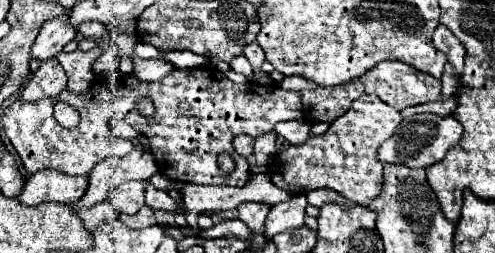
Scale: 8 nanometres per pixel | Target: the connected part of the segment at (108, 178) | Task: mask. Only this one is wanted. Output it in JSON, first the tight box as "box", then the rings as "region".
{"box":[72,144,158,212],"region":[[[138,144],[124,158],[108,158],[96,164],[96,168],[92,168],[88,174],[90,182],[84,196],[74,204],[72,210],[78,212],[82,208],[90,208],[108,198],[108,192],[112,192],[112,188],[118,188],[120,184],[132,180],[148,180],[156,172],[158,168],[152,154]]]}

